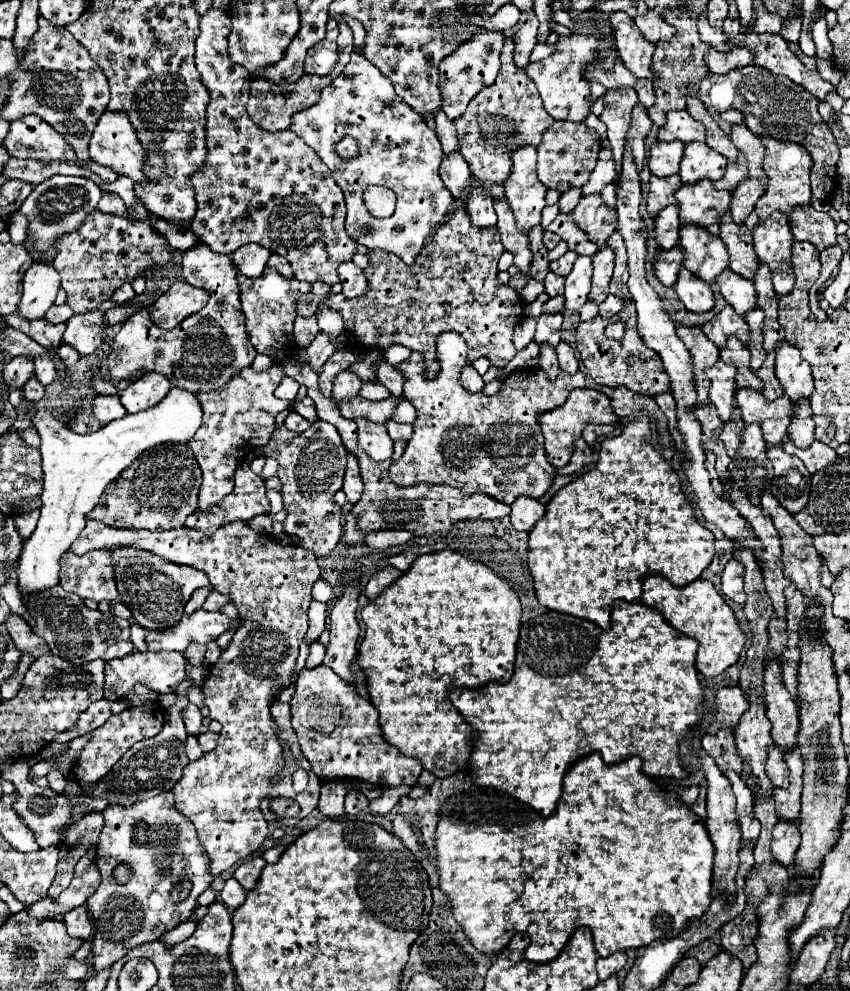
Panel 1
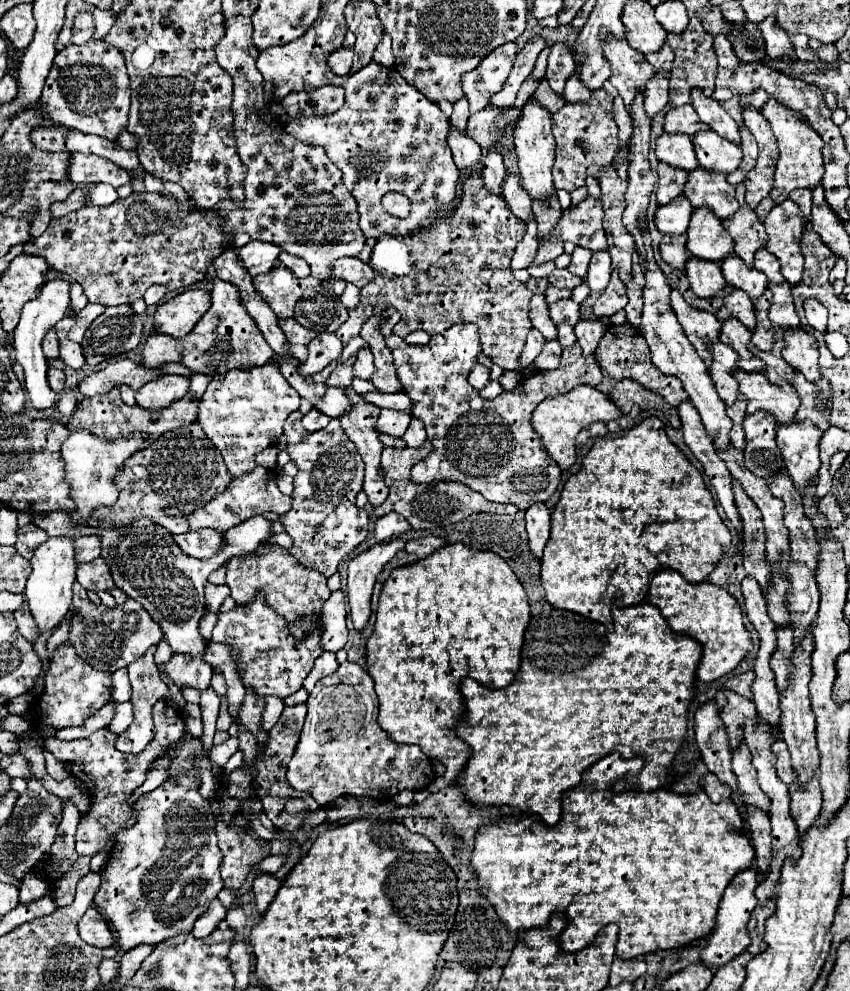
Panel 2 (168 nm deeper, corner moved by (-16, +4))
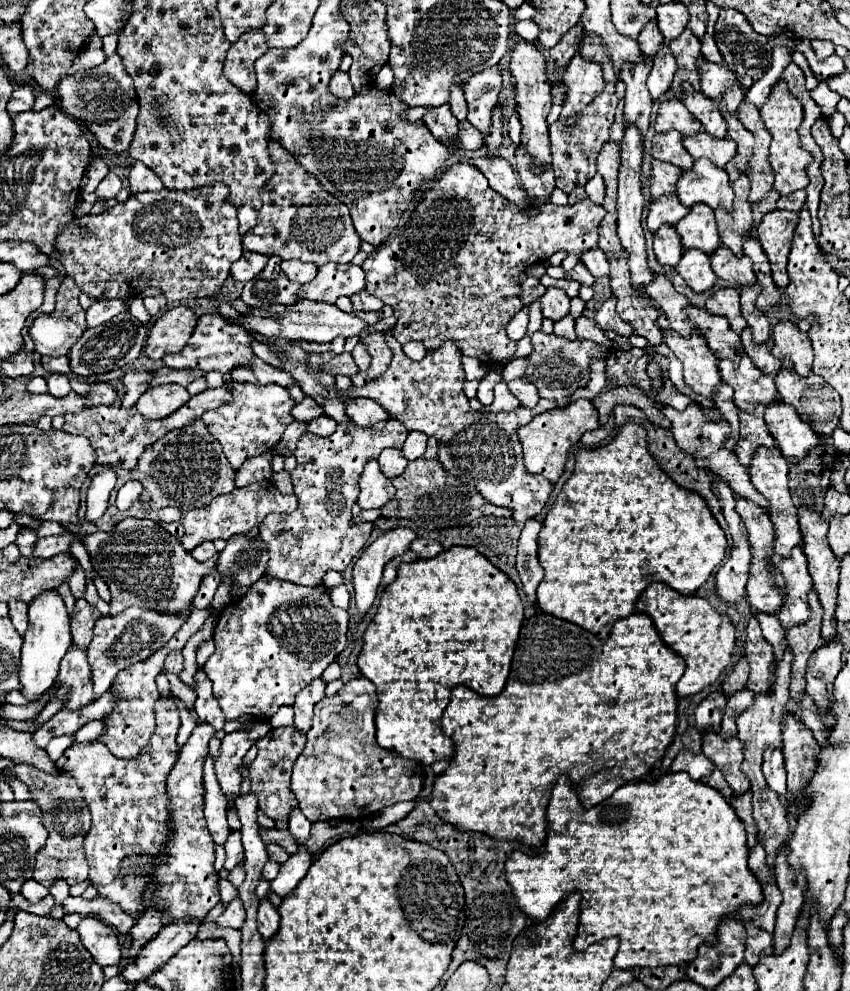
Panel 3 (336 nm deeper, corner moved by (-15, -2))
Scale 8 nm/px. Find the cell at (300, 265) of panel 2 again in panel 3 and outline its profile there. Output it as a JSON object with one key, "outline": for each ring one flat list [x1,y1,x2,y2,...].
{"outline":[[301,260,283,262,283,264,281,264,281,270,285,272,285,276,287,276,289,280,299,282,299,284,311,282,311,278,313,278,315,272,317,272,315,264,307,264,307,262,301,262]]}

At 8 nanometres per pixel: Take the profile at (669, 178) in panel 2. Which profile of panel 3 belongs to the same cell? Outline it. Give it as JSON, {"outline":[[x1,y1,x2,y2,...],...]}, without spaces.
{"outline":[[653,160,653,180,651,180,651,198,659,200,661,196,673,196,677,192,677,182,683,172,669,164]]}

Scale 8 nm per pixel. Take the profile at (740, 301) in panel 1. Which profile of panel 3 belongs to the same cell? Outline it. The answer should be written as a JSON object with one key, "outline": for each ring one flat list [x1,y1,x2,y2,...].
{"outline":[[721,246,715,254,711,254,711,266,719,278,727,280,735,288,745,288,757,282,751,260,747,260,747,256,737,258,727,246]]}

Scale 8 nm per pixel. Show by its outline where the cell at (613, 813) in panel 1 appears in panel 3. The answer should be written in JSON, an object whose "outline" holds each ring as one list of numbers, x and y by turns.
{"outline":[[668,772,657,782,625,784,593,808,579,804,577,786,563,774,551,792,547,820,549,836,541,852,525,854,515,850,509,854,505,862,507,884,519,910,535,922,545,920,557,902,569,894,581,892,583,906,573,948,585,950,601,938,619,936,621,948,615,956,615,968,689,964,697,956,701,942,715,940,719,918,737,912,743,904,759,904,763,898,761,884,747,866,749,850,743,822,719,790,691,779,686,772]]}

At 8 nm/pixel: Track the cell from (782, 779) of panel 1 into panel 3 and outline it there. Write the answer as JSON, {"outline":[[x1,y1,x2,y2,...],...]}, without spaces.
{"outline":[[767,748,763,756,763,774,771,790,785,796,785,760,783,752,777,748]]}

